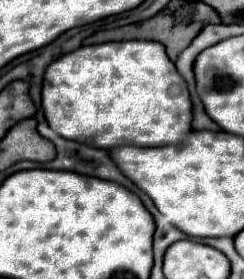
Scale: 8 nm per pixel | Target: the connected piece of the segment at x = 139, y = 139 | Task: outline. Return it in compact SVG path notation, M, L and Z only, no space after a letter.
M121 41L79 47L55 59L43 79L43 109L49 127L65 137L101 139L105 143L89 143L99 149L113 149L117 145L133 143L137 147L177 145L193 131L193 103L185 79L181 79L173 61L167 57L165 47L157 41Z

